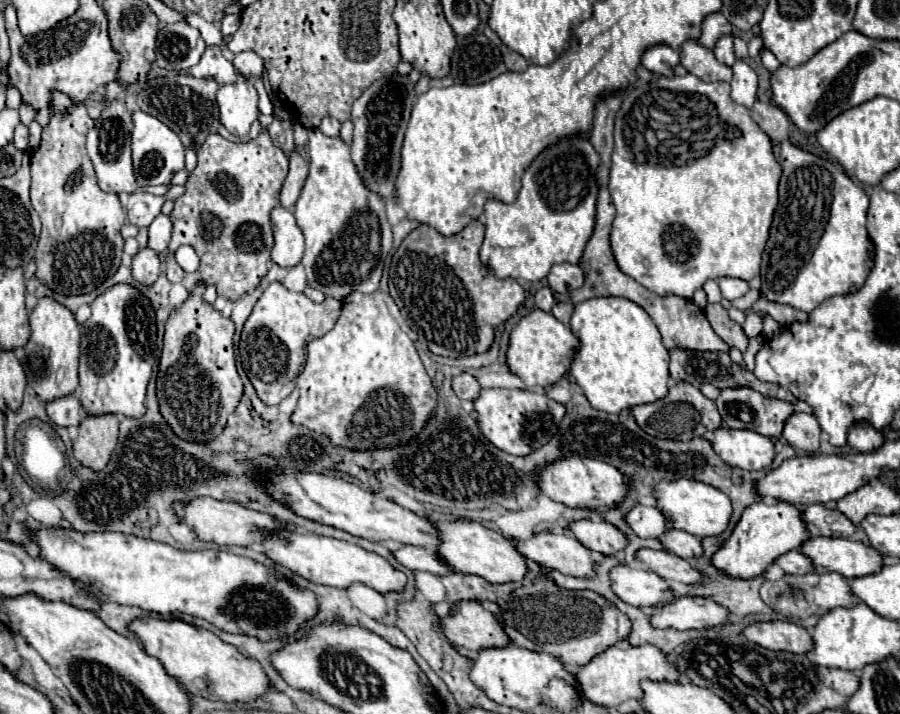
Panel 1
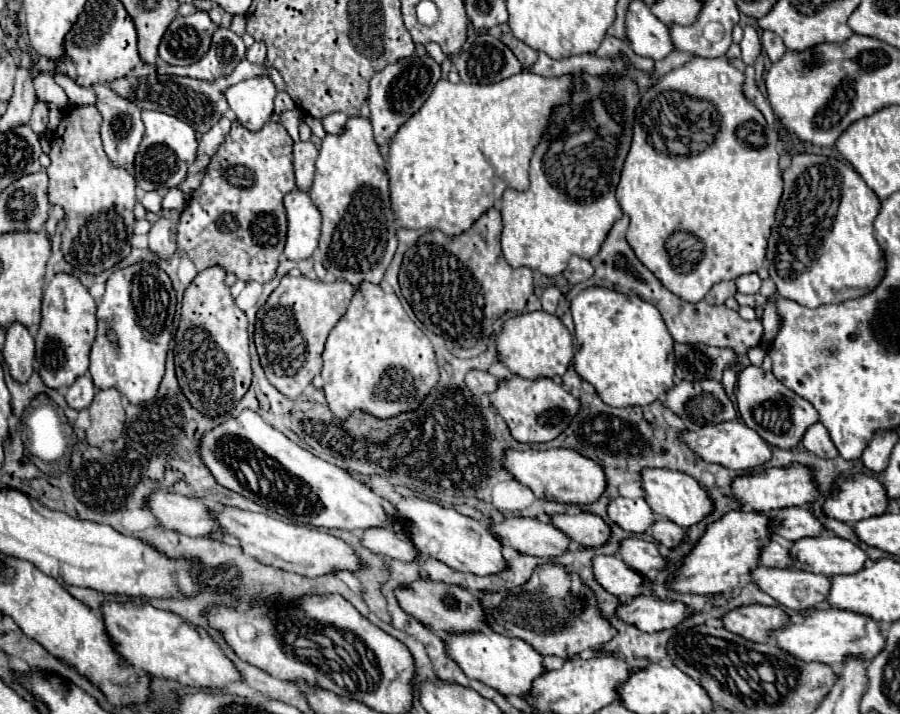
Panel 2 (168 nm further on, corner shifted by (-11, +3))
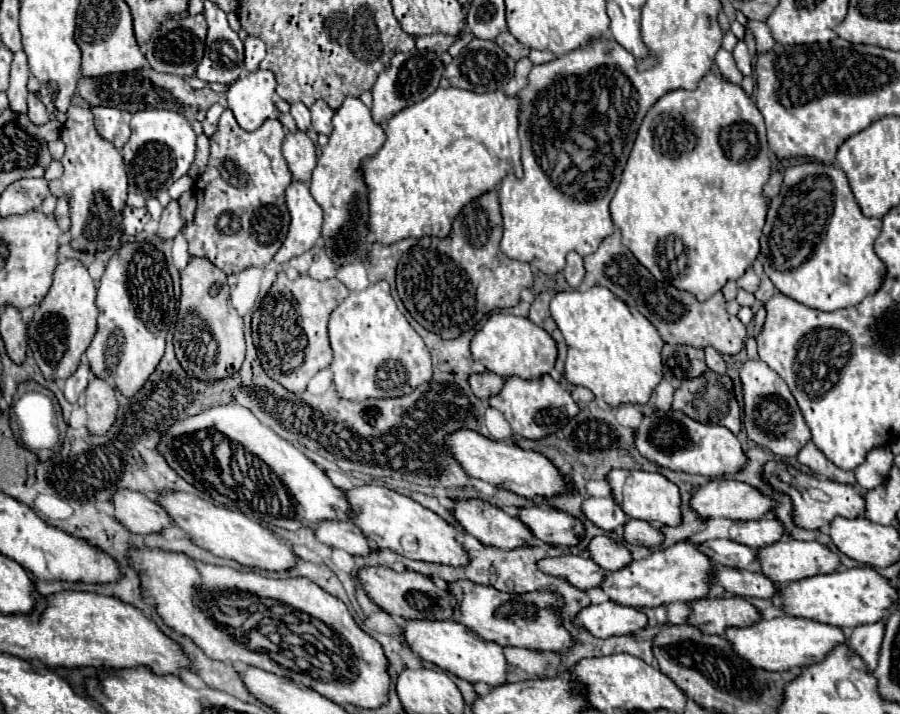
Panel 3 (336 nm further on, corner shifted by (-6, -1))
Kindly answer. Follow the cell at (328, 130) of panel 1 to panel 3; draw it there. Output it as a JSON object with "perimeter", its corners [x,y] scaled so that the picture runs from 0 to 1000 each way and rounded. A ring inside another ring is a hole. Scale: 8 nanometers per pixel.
{"perimeter":[[[351,140],[351,143],[344,148],[344,160],[347,160],[347,182],[349,182],[351,188],[367,190],[371,154],[369,154],[360,140]]]}

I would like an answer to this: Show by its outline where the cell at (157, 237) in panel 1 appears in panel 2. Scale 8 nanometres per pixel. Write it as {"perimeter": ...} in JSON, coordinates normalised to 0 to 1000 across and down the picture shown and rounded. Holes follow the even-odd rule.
{"perimeter":[[[192,263],[192,266],[188,266],[188,269],[183,272],[179,289],[181,289],[181,294],[197,294],[197,297],[203,297],[206,289],[208,289],[208,283],[210,283],[210,272],[203,272],[203,269],[199,269],[199,266]]]}

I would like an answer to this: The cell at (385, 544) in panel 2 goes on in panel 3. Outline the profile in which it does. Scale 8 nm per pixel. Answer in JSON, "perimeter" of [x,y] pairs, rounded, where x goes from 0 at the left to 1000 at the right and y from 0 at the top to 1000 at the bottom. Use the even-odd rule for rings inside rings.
{"perimeter":[[[378,728],[353,731],[349,737],[349,751],[358,762],[384,770],[387,776],[404,776],[407,779],[411,770],[416,770],[416,762],[389,728],[384,728],[384,731],[378,731]]]}

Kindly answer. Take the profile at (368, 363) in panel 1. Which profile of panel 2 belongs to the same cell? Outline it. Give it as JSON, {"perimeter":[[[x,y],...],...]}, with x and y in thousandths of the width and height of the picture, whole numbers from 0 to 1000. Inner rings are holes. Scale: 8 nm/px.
{"perimeter":[[[403,395],[388,431],[386,440],[374,451],[368,462],[361,490],[359,490],[359,518],[357,527],[361,532],[359,549],[366,574],[377,585],[388,585],[392,574],[403,574],[417,585],[437,585],[439,580],[463,574],[470,557],[486,541],[488,535],[488,513],[483,507],[483,493],[477,473],[457,451],[452,437],[448,434],[443,417],[437,409],[428,409],[423,401]]]}

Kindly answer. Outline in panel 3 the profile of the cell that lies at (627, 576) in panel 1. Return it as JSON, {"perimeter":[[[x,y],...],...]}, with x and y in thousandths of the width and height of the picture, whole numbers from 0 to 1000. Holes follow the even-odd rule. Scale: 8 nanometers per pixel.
{"perimeter":[[[638,776],[620,782],[602,782],[598,784],[598,796],[604,804],[624,810],[644,826],[664,824],[671,812],[671,798],[664,790],[660,790],[656,782]]]}

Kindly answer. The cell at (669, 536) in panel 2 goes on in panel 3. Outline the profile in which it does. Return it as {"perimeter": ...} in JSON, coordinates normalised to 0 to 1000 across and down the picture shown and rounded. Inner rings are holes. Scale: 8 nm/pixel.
{"perimeter":[[[700,725],[700,728],[693,734],[693,756],[696,756],[698,762],[727,768],[727,765],[731,765],[731,762],[738,756],[738,751],[736,751],[736,745],[733,745],[731,739],[727,739],[722,731]]]}

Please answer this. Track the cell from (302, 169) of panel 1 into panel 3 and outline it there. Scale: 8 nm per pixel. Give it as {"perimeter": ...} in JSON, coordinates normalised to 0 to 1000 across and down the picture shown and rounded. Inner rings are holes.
{"perimeter":[[[336,182],[318,185],[318,193],[313,199],[313,216],[320,227],[327,252],[344,255],[347,238],[351,232],[351,207],[349,199]]]}

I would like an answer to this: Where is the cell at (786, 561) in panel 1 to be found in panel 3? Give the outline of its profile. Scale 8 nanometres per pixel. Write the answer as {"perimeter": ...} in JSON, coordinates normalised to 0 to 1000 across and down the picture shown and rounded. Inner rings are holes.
{"perimeter":[[[784,756],[776,762],[776,770],[780,770],[791,787],[802,793],[833,796],[833,790],[840,787],[840,770],[813,756]]]}

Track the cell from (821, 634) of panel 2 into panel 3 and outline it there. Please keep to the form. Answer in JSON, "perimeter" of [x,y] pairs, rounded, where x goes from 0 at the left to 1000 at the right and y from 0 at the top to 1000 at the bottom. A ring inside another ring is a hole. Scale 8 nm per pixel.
{"perimeter":[[[869,863],[858,868],[842,868],[831,880],[807,880],[804,894],[813,902],[813,910],[829,927],[853,941],[882,941],[891,933],[900,933],[918,922],[918,916],[940,896],[938,885],[929,877],[904,871],[898,866]]]}

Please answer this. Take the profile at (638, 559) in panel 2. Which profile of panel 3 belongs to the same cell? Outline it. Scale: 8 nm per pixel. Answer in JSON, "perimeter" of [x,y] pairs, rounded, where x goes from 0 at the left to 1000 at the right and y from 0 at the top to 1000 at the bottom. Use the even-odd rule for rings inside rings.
{"perimeter":[[[660,751],[651,765],[651,773],[673,801],[689,798],[702,787],[702,776],[691,762],[682,759],[676,751]]]}

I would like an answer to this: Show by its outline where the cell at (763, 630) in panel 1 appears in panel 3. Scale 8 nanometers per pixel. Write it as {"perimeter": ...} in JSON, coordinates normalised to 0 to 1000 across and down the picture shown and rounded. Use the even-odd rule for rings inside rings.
{"perimeter":[[[822,835],[778,838],[778,840],[767,843],[764,849],[767,849],[764,871],[778,880],[782,888],[802,891],[809,877],[827,880],[844,868],[842,854]]]}

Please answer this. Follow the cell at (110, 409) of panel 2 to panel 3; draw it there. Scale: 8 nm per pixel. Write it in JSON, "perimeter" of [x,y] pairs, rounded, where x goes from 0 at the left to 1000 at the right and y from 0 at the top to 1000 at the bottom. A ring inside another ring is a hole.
{"perimeter":[[[104,527],[98,535],[93,555],[96,555],[93,571],[98,580],[98,594],[96,594],[98,602],[102,608],[118,608],[129,588],[129,571],[131,571],[124,538],[120,532]]]}

